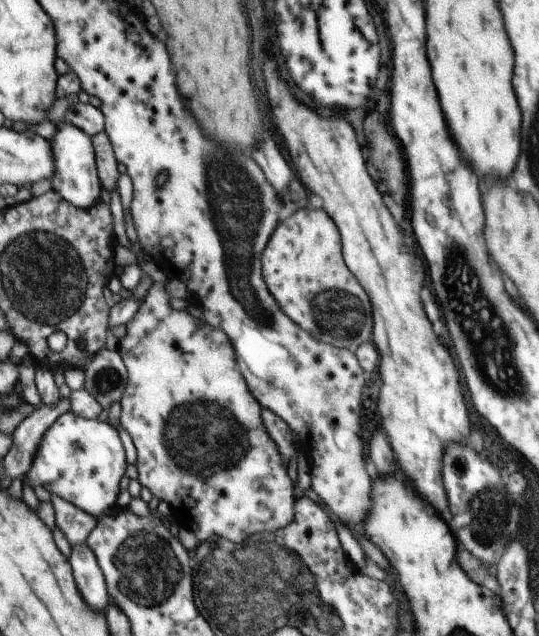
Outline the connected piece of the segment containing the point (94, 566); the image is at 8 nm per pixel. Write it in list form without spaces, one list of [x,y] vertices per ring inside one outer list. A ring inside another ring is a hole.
[[[87,542],[75,545],[71,565],[75,565],[75,579],[79,581],[79,589],[83,589],[83,597],[87,597],[87,603],[93,609],[105,609],[111,599],[107,591],[107,581],[93,549]]]

